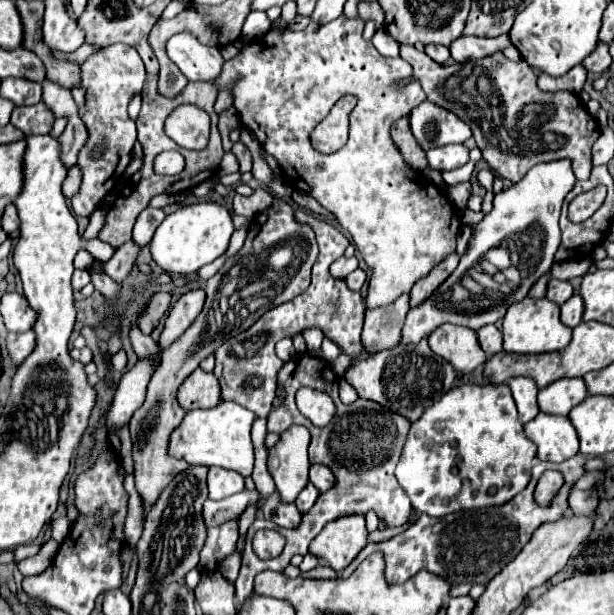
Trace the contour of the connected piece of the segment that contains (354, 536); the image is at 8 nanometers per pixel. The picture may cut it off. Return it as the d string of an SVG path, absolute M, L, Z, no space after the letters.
M343 516L343 520L333 520L323 528L323 532L319 532L309 546L309 552L321 562L327 562L333 570L341 572L353 562L365 544L365 516Z

